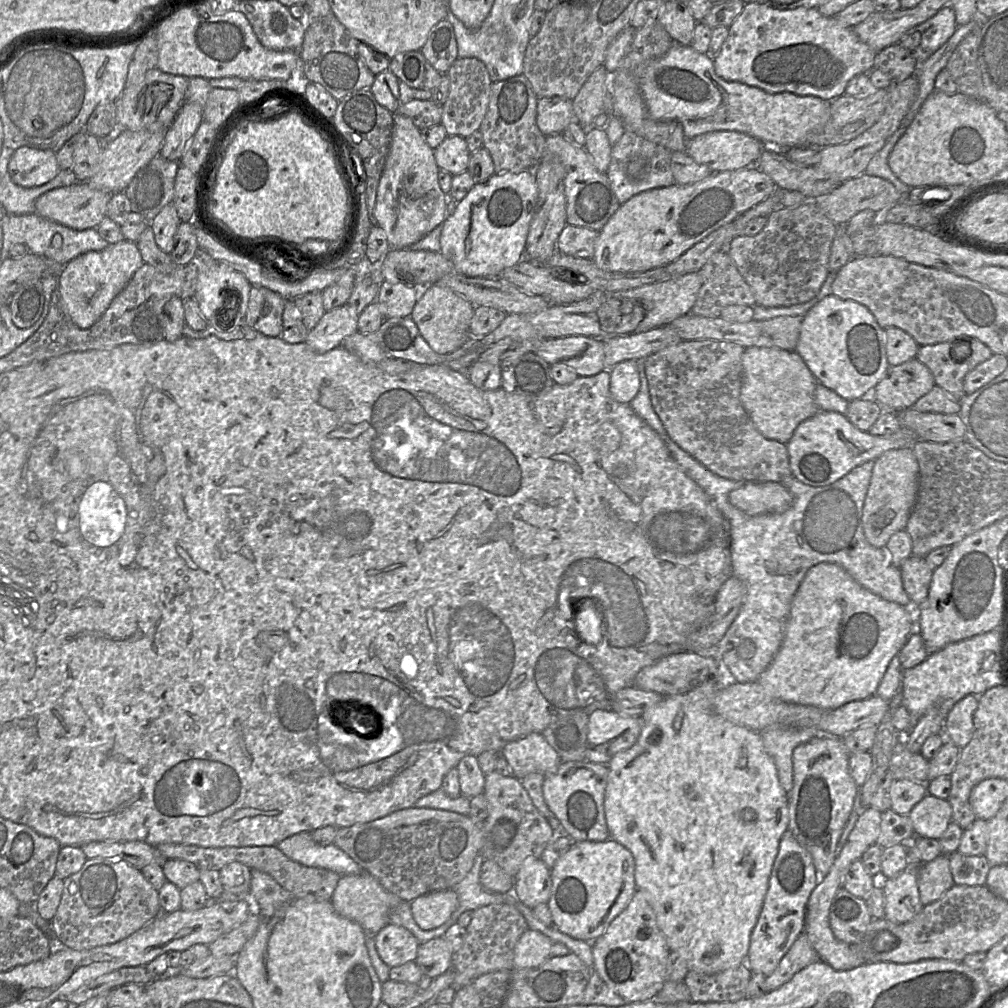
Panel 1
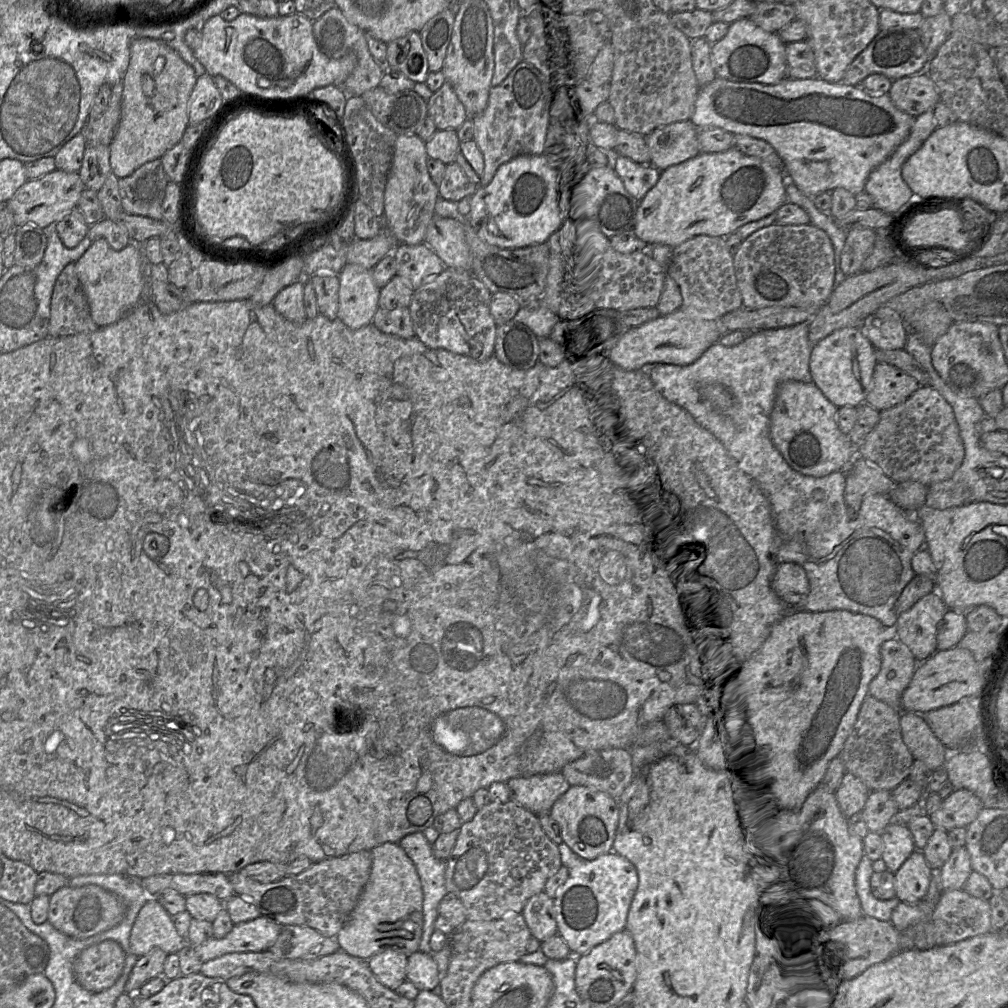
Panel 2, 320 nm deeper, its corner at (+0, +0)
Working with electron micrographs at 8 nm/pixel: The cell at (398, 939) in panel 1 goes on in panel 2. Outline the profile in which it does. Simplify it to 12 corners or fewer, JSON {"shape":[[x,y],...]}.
{"shape":[[387,950],[368,965],[395,991],[406,980],[406,954]]}

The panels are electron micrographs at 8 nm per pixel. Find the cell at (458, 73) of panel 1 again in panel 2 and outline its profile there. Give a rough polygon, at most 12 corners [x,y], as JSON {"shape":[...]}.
{"shape":[[447,81],[429,98],[437,130],[457,130],[468,119]]}

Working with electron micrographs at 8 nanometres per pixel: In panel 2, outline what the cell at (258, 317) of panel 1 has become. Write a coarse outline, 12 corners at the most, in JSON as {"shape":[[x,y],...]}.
{"shape":[[304,279],[281,289],[272,306],[293,323],[307,320]]}

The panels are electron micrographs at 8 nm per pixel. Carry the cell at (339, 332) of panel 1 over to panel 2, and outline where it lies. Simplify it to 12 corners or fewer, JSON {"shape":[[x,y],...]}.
{"shape":[[372,269],[339,272],[337,318],[353,330],[371,323],[379,295]]}

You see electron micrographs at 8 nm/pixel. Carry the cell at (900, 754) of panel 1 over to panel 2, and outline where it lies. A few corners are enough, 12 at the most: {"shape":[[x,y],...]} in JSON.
{"shape":[[868,695],[838,755],[870,791],[891,791],[914,758],[901,712]]}

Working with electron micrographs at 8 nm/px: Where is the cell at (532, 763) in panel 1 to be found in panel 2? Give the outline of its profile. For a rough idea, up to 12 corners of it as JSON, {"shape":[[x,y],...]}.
{"shape":[[561,772],[515,777],[510,799],[549,814],[570,788]]}

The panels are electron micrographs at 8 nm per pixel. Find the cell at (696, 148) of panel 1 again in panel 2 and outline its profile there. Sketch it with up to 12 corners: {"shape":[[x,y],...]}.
{"shape":[[690,120],[644,136],[650,165],[663,171],[699,155]]}

